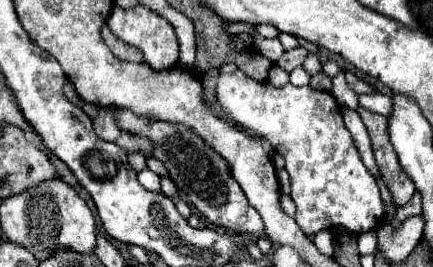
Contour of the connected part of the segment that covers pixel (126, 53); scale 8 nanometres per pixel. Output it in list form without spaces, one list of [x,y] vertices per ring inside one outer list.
[[[107,24],[101,28],[101,36],[103,36],[105,44],[111,48],[111,52],[113,52],[119,60],[125,60],[125,62],[141,62],[141,60],[143,60],[141,52],[139,52],[137,48],[133,48],[133,46],[123,44],[121,40],[117,40],[117,38],[111,34],[111,30],[109,30]]]

